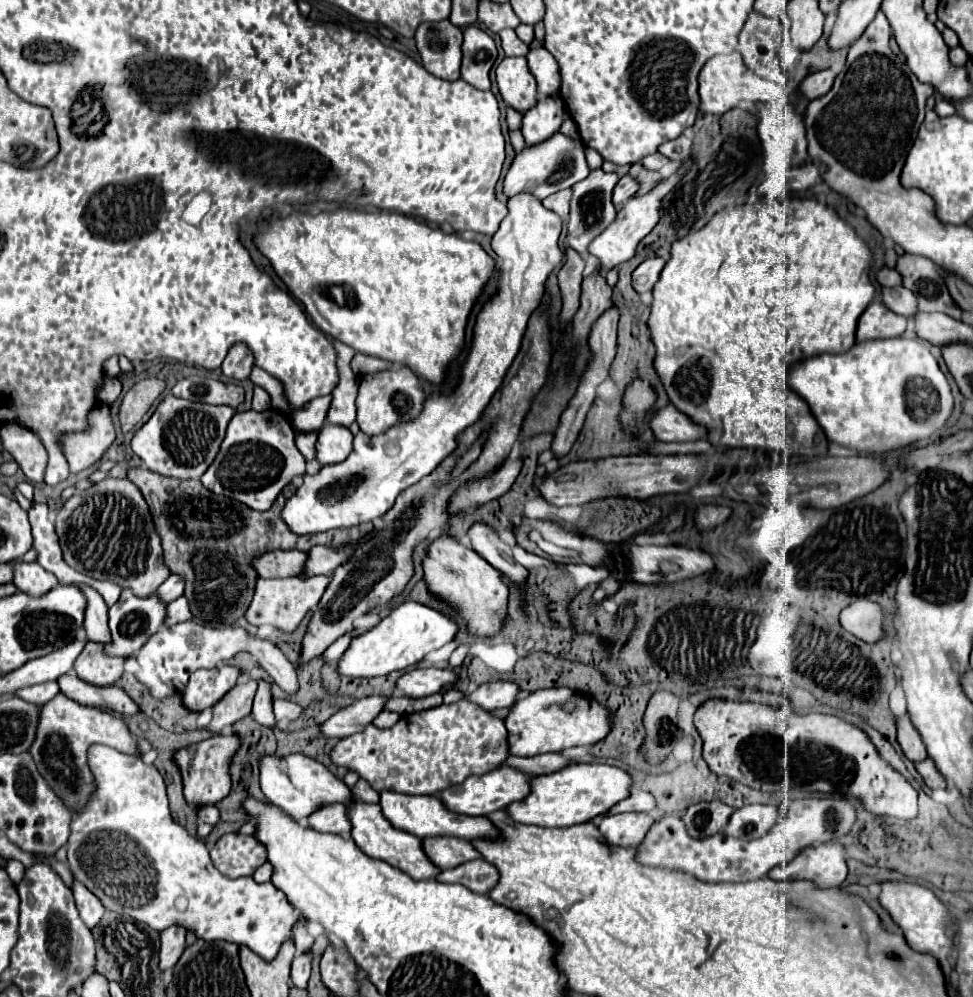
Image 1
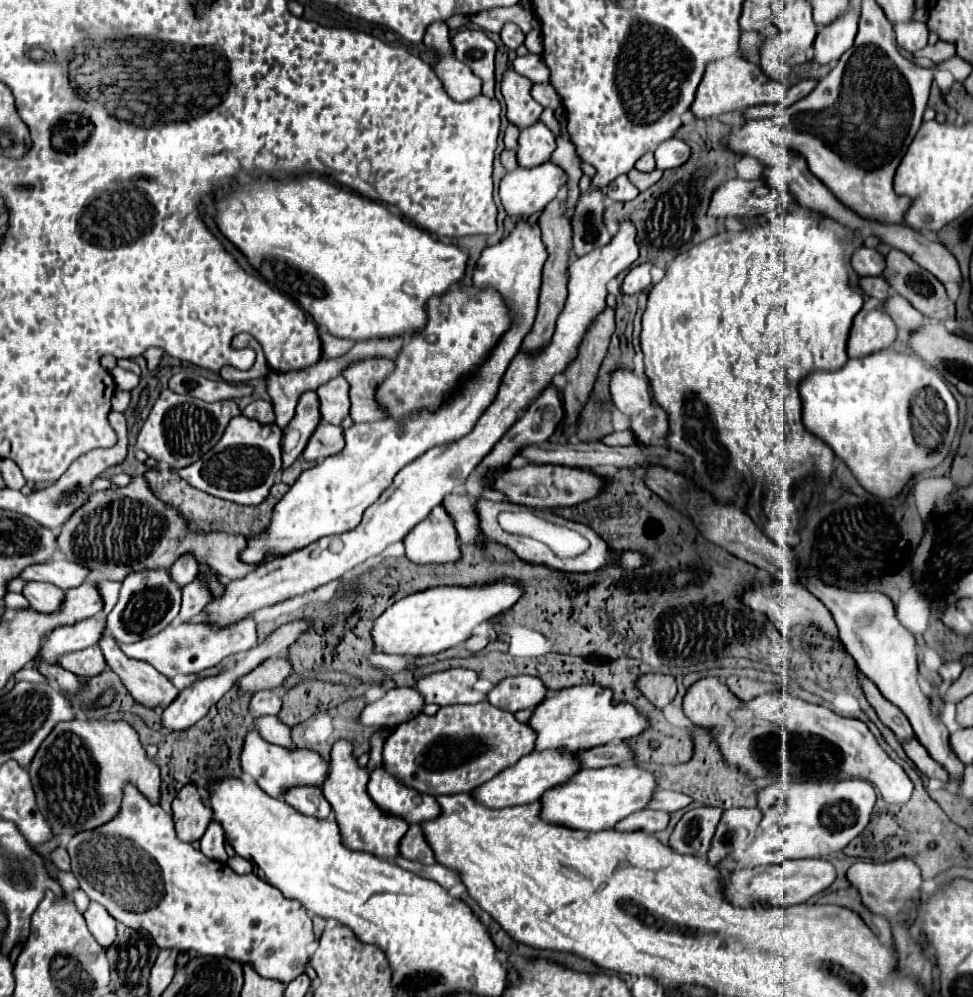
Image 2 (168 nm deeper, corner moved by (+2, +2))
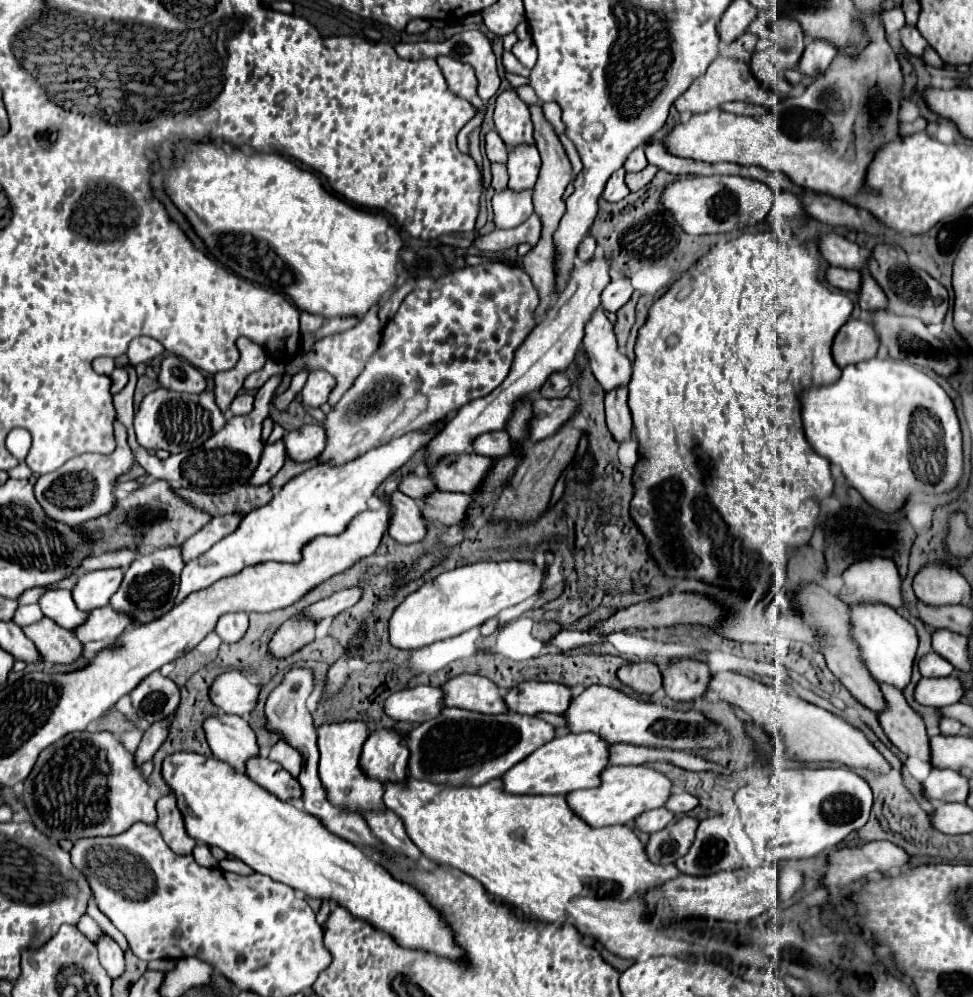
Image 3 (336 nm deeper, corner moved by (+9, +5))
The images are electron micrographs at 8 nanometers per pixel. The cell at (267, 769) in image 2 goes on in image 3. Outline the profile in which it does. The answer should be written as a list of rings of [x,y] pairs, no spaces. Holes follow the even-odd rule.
[[[219,712],[217,716],[207,718],[203,728],[207,742],[215,752],[213,756],[231,764],[237,772],[245,772],[243,764],[259,754],[255,732],[239,716]]]

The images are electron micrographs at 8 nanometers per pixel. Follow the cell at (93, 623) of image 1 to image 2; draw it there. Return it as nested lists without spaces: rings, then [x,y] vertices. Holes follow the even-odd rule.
[[[104,633],[98,645],[106,657],[106,663],[122,679],[122,683],[128,687],[138,703],[148,707],[166,707],[176,699],[178,689],[148,663],[126,657],[114,637]]]

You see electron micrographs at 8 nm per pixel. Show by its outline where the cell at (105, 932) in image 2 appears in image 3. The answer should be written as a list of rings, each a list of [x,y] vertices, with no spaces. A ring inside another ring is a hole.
[[[103,936],[97,944],[97,950],[99,950],[101,966],[105,968],[107,976],[111,980],[117,980],[125,972],[125,956],[121,948],[117,946],[117,942],[111,936]]]

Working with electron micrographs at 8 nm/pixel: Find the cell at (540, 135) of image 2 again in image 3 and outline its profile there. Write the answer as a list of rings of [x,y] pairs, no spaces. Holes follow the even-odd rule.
[[[519,146],[509,152],[509,162],[507,162],[507,172],[509,172],[509,190],[523,192],[531,190],[537,182],[541,158],[535,146]]]

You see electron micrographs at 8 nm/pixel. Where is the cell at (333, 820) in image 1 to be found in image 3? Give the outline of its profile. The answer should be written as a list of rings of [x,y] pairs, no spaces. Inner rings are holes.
[[[253,756],[251,760],[247,760],[245,774],[267,792],[275,794],[279,800],[299,798],[303,794],[301,784],[293,776],[289,776],[289,772],[283,770],[281,764],[275,764],[265,756]]]

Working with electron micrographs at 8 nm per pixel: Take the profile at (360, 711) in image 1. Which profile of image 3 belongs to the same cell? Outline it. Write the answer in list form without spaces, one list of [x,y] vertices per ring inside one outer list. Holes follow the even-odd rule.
[[[417,686],[395,692],[385,702],[385,712],[393,720],[405,720],[413,724],[423,724],[439,716],[443,708],[443,692],[433,686]]]

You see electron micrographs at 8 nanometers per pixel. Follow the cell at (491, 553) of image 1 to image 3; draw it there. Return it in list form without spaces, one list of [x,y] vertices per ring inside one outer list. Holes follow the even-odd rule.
[[[403,474],[401,478],[397,478],[397,488],[403,492],[403,494],[407,494],[407,496],[411,496],[413,500],[423,500],[429,492],[435,492],[435,484],[433,484],[433,480],[429,480],[427,476],[407,476],[407,474]]]

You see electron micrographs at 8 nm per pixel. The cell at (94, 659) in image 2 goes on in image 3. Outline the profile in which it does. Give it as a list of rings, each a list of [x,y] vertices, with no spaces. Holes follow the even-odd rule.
[[[43,618],[23,628],[25,636],[35,644],[41,658],[53,664],[71,664],[83,652],[81,642],[73,632],[59,628],[51,618]]]

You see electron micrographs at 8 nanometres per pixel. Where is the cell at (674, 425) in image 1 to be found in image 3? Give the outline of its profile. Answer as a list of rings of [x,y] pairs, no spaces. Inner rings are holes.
[[[597,308],[585,324],[583,350],[587,352],[589,368],[605,390],[629,384],[631,362],[617,350],[613,324],[607,320],[603,308]]]

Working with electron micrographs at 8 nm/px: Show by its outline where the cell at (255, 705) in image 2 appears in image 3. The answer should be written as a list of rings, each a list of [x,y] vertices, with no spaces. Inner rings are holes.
[[[223,672],[209,688],[211,702],[227,714],[247,718],[257,704],[259,690],[241,672]]]

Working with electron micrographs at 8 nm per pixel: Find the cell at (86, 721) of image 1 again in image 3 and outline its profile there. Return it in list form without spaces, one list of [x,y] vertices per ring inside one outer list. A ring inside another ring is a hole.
[[[73,732],[57,740],[53,746],[41,752],[33,772],[29,774],[23,790],[23,804],[31,814],[31,822],[37,830],[53,840],[79,840],[91,836],[117,836],[127,832],[131,824],[145,822],[155,824],[155,800],[149,798],[149,784],[141,776],[141,770],[133,764],[133,754],[129,754],[119,740],[109,732]]]

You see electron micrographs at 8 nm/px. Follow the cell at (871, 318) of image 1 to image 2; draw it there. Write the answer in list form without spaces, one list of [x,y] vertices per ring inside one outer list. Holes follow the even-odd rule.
[[[864,295],[864,305],[854,317],[848,339],[850,357],[862,357],[886,349],[896,339],[894,321],[880,305],[875,306],[874,303],[874,298]]]

